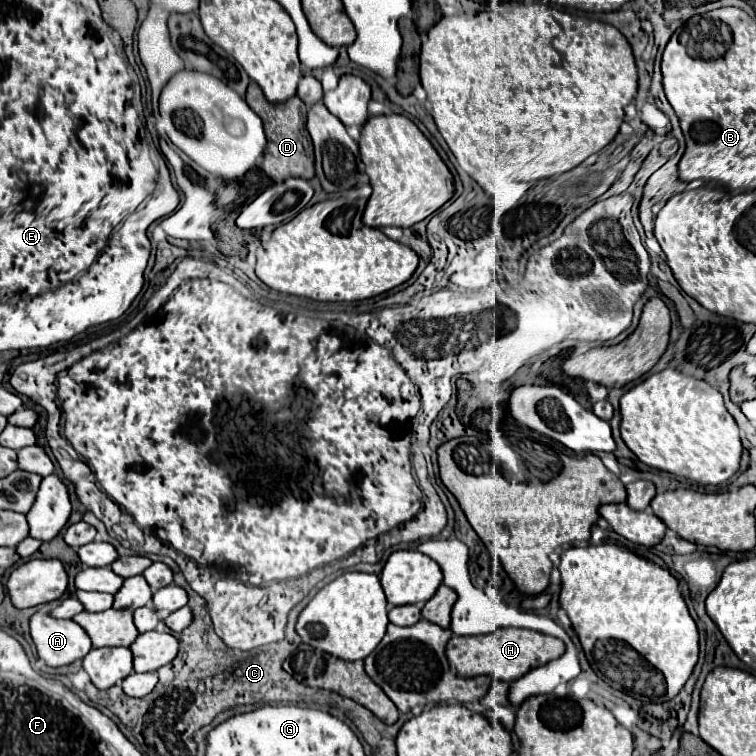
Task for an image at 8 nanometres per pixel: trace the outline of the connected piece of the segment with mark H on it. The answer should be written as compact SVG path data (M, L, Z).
M501 628L493 634L475 634L475 636L453 636L447 642L447 658L455 666L457 674L463 678L489 674L493 678L513 682L525 676L529 670L555 660L565 652L565 644L559 638L519 628Z

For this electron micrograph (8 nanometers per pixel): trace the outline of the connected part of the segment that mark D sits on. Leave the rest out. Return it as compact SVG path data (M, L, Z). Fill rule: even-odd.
M251 82L247 88L247 104L253 108L253 112L257 112L265 124L265 134L267 134L267 148L265 148L265 156L263 156L263 164L261 170L273 180L273 182L283 182L291 176L303 178L303 180L311 180L315 176L315 166L313 166L313 156L309 156L311 152L311 140L309 134L305 130L305 114L307 108L305 104L293 96L287 102L281 104L271 104L261 88Z

